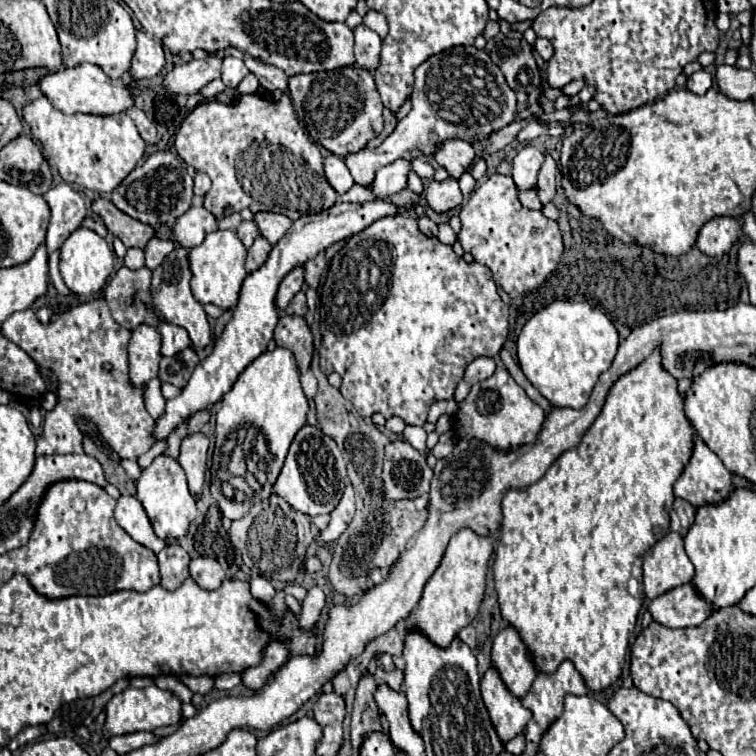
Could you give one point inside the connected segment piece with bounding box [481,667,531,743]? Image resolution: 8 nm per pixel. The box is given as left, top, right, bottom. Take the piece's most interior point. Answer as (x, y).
(508, 715)

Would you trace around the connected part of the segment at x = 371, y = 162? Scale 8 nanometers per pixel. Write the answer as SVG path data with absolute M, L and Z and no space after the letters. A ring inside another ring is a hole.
M467 45L433 55L415 69L411 103L411 113L397 123L395 131L379 147L365 147L359 153L345 157L357 185L369 189L381 167L401 157L415 159L419 155L431 155L447 139L465 139L469 143L487 139L493 131L499 131L515 119L517 99L489 55L473 45ZM429 97L433 97L433 103Z

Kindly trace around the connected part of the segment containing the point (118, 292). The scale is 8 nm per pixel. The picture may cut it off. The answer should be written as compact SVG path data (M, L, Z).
M121 267L105 289L105 299L109 303L113 319L125 329L135 329L141 323L161 323L161 319L151 309L151 271L147 267L139 271Z

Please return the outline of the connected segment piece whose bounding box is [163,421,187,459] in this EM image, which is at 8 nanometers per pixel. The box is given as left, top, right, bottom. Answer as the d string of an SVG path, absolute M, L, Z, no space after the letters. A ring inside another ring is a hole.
M185 421L183 425L179 425L179 427L169 435L169 439L167 439L167 449L165 449L163 455L177 459L177 457L179 457L179 445L181 445L181 441L183 441L185 435L187 435L187 421Z

